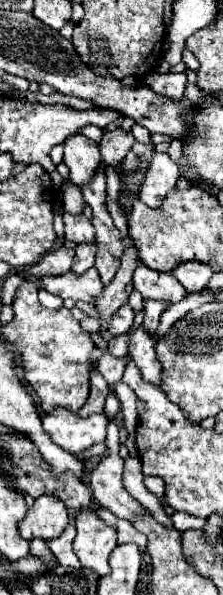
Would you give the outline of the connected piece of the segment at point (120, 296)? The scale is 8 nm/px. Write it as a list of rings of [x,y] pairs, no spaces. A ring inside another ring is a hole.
[[[127,246],[125,248],[125,254],[121,258],[121,266],[115,274],[115,278],[105,286],[103,294],[99,296],[99,300],[95,302],[97,310],[101,312],[103,316],[103,322],[101,322],[101,332],[105,330],[105,322],[109,320],[109,316],[127,302],[131,290],[133,290],[133,272],[137,270],[139,266],[139,254],[135,254],[135,246]]]

